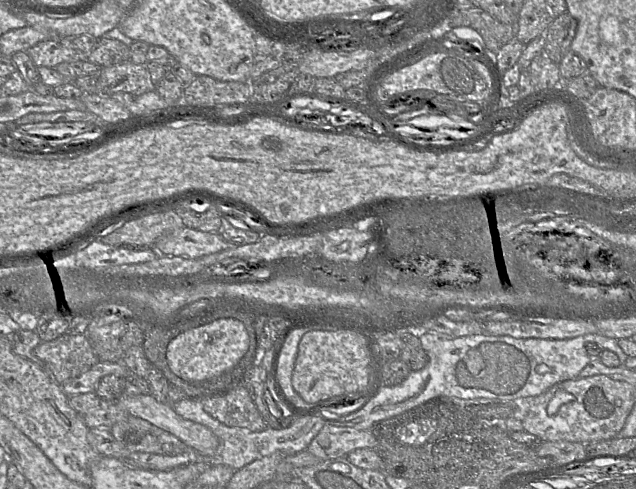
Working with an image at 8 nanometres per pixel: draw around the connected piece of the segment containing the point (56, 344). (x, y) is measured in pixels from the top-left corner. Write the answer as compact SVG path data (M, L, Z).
M63 333L54 340L41 341L34 355L46 363L60 385L88 371L99 361L85 334Z

